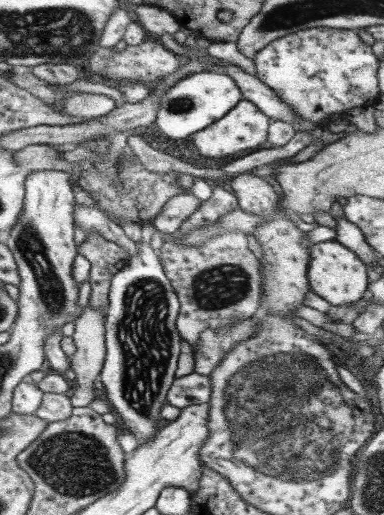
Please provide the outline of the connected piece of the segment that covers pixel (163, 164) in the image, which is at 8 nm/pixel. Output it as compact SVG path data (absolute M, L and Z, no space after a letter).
M140 134L130 135L127 138L127 145L130 151L135 154L138 163L144 164L152 173L158 175L166 175L170 172L178 173L180 175L192 175L200 177L209 182L226 179L227 176L220 169L213 170L205 167L198 167L180 159L168 155L163 151L151 148L148 145L148 139Z

